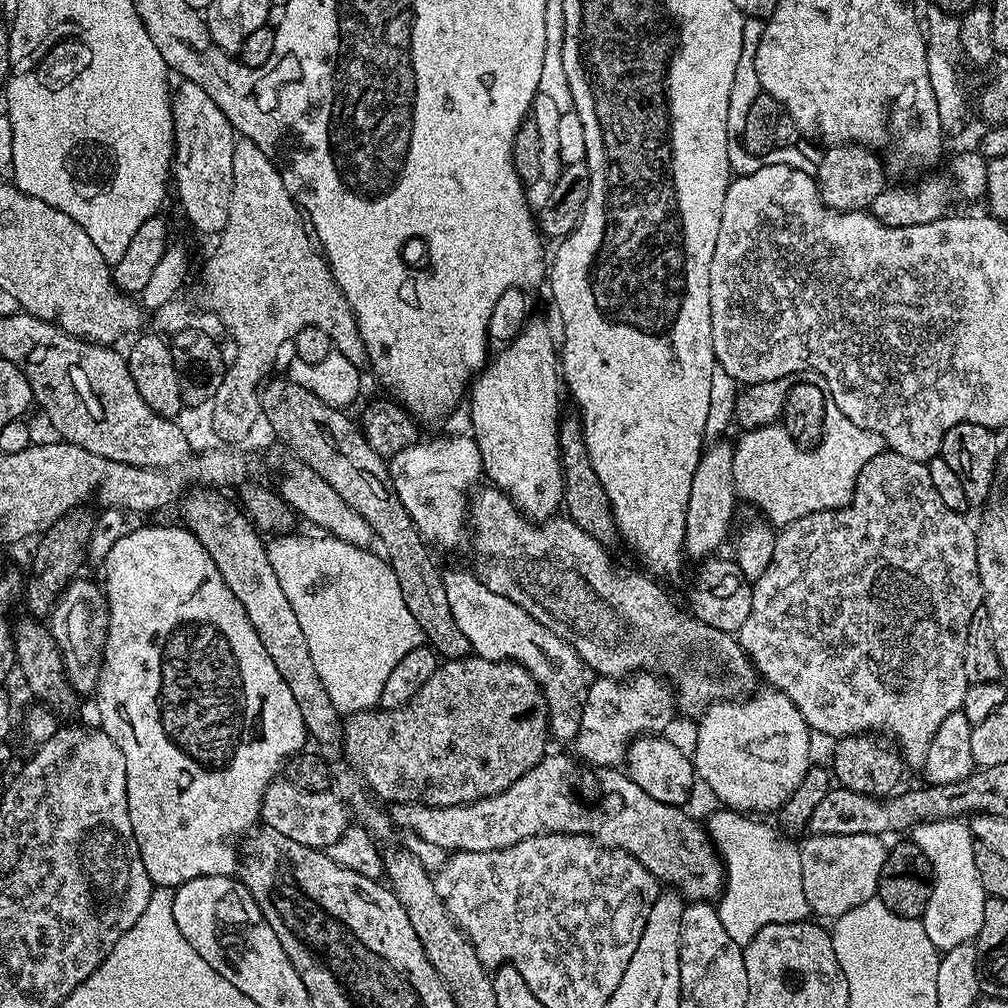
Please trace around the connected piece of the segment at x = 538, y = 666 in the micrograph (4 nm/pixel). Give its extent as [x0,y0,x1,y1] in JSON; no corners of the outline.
[443,571,594,742]

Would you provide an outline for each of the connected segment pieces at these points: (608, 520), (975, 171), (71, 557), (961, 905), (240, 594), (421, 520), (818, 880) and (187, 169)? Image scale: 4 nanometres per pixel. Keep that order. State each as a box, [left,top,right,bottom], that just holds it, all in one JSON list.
[[560,415,618,546],[870,151,988,226],[26,506,97,618],[910,818,986,950],[186,486,344,749],[388,435,484,548],[800,834,888,918],[171,80,238,234]]

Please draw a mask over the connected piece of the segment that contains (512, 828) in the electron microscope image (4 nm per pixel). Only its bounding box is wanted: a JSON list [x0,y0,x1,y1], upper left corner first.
[390,754,724,901]

